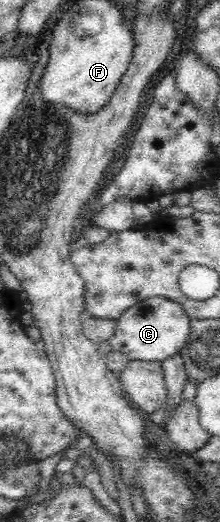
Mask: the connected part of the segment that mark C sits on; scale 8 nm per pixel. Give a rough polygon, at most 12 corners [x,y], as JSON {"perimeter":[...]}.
{"perimeter":[[153,296],[115,320],[112,350],[162,362],[191,332],[181,304]]}

